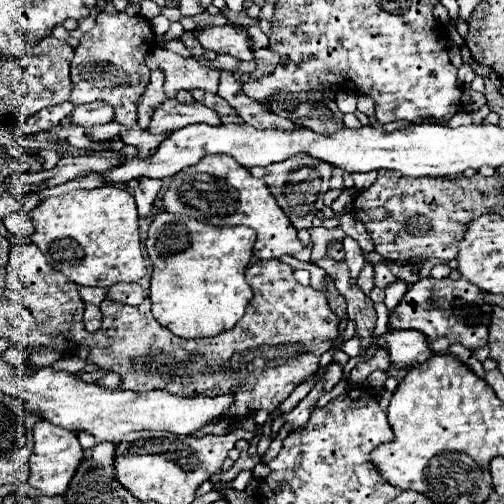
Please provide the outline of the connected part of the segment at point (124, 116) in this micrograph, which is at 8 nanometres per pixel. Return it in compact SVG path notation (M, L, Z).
M104 10L96 16L96 26L80 38L72 60L72 94L74 106L102 100L116 110L116 122L124 126L136 124L138 100L150 82L150 70L144 64L144 56L154 48L156 38L150 22L144 16L128 16L126 12Z

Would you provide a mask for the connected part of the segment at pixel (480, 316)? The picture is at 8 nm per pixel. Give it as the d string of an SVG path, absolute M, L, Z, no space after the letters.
M422 278L408 288L402 302L390 312L388 328L390 330L406 328L422 332L426 336L428 346L438 354L448 352L448 348L456 342L464 344L470 350L476 350L488 344L488 324L492 316L490 314L492 306L486 304L482 298L484 292L480 292L472 282L464 278L460 280Z

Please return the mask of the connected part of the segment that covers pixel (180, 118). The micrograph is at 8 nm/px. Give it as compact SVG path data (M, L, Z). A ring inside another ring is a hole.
M166 98L162 104L154 108L154 114L148 124L148 132L152 134L166 134L180 130L190 124L210 124L210 126L220 126L220 118L214 110L192 102L192 104L180 104L176 98Z

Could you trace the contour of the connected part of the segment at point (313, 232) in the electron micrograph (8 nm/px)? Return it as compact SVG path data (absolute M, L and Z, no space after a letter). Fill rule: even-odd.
M314 226L314 228L310 228L310 236L313 242L310 261L316 263L322 257L326 256L326 246L328 246L330 240L334 240L334 238L344 238L346 234L344 234L344 230L340 230L340 228L328 230L328 228L316 228L316 226Z

